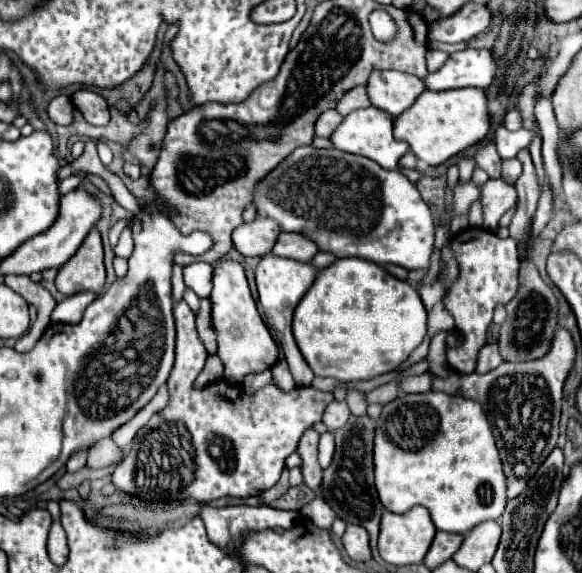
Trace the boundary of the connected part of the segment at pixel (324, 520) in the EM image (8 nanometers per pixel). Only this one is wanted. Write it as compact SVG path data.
M315 497L311 503L307 503L303 509L301 509L301 515L311 519L317 527L323 527L323 529L331 529L331 523L335 519L335 513L331 511L331 507L323 501L323 497Z

